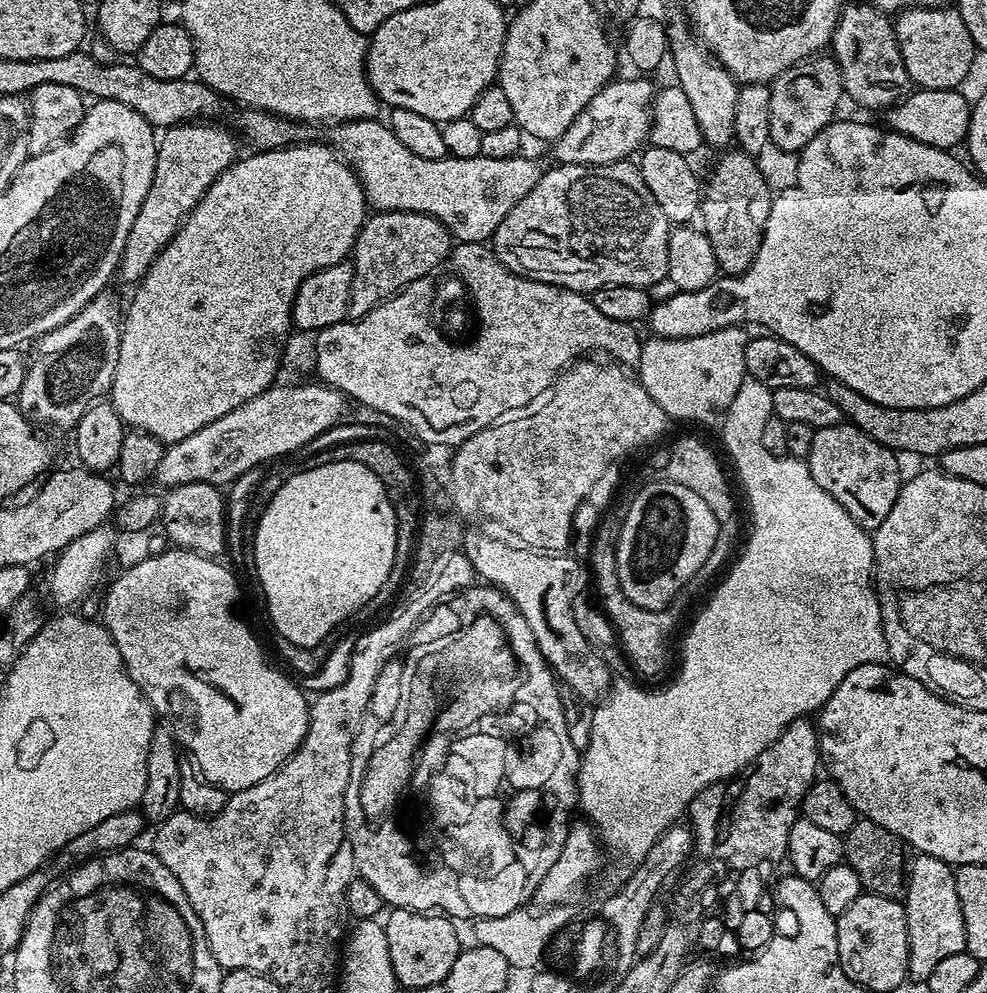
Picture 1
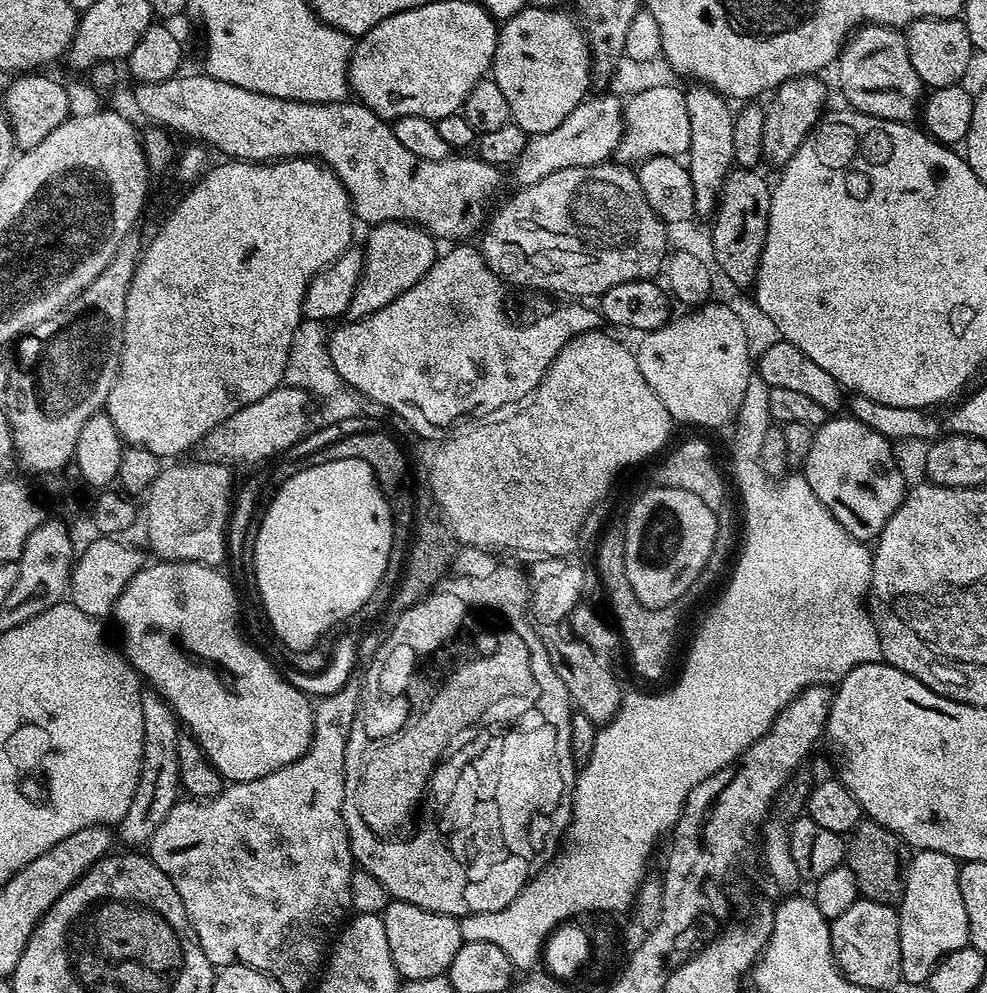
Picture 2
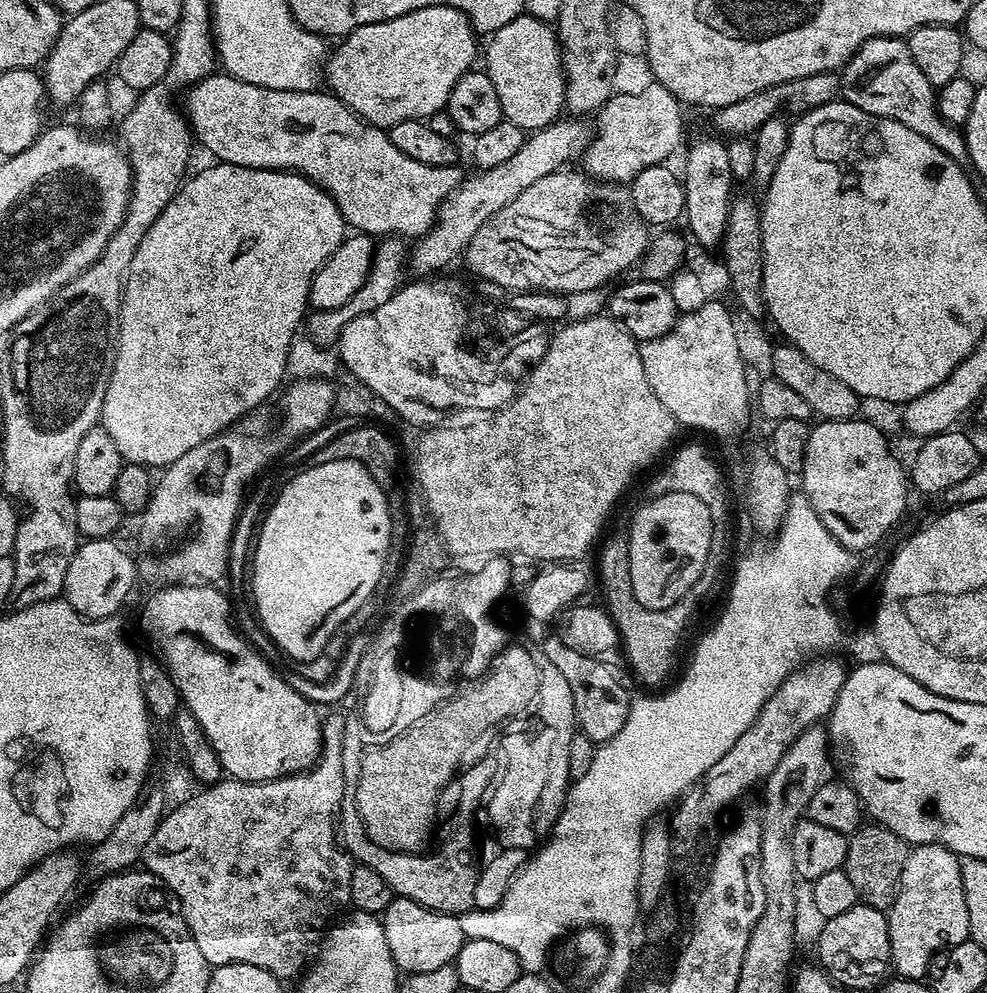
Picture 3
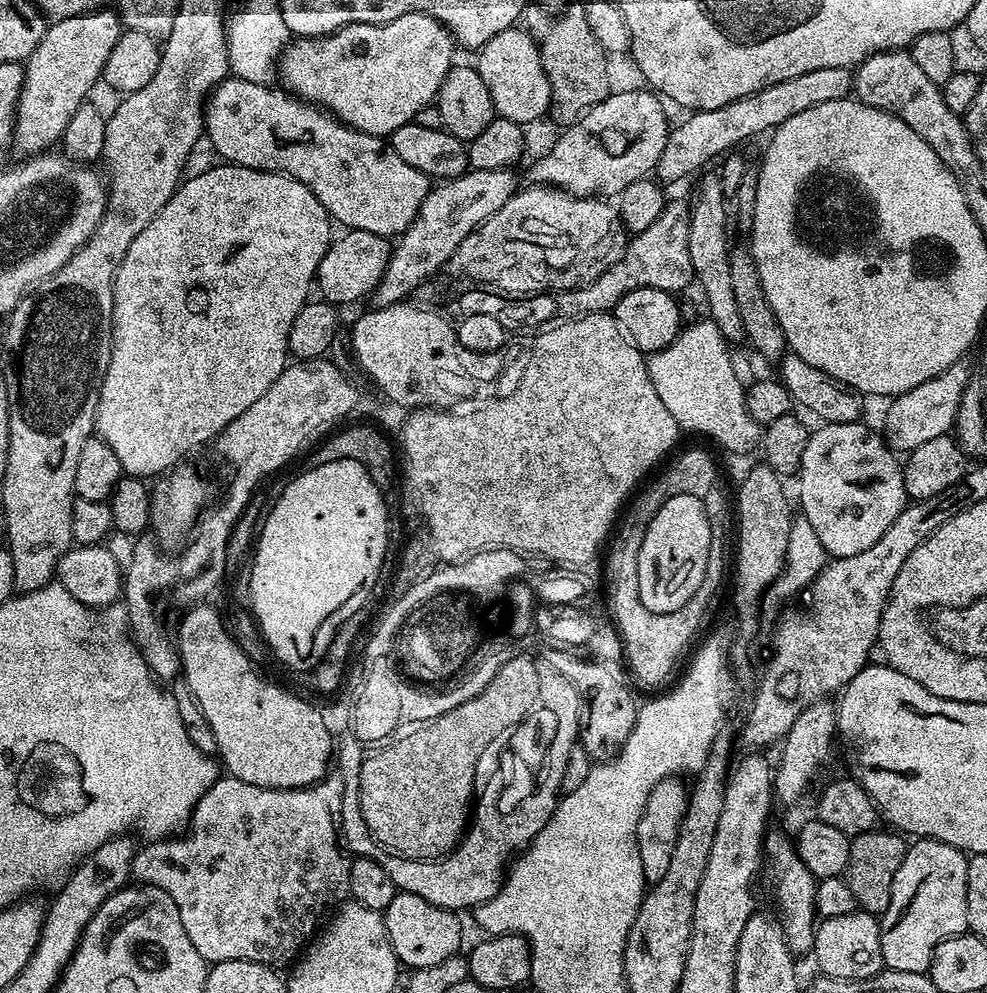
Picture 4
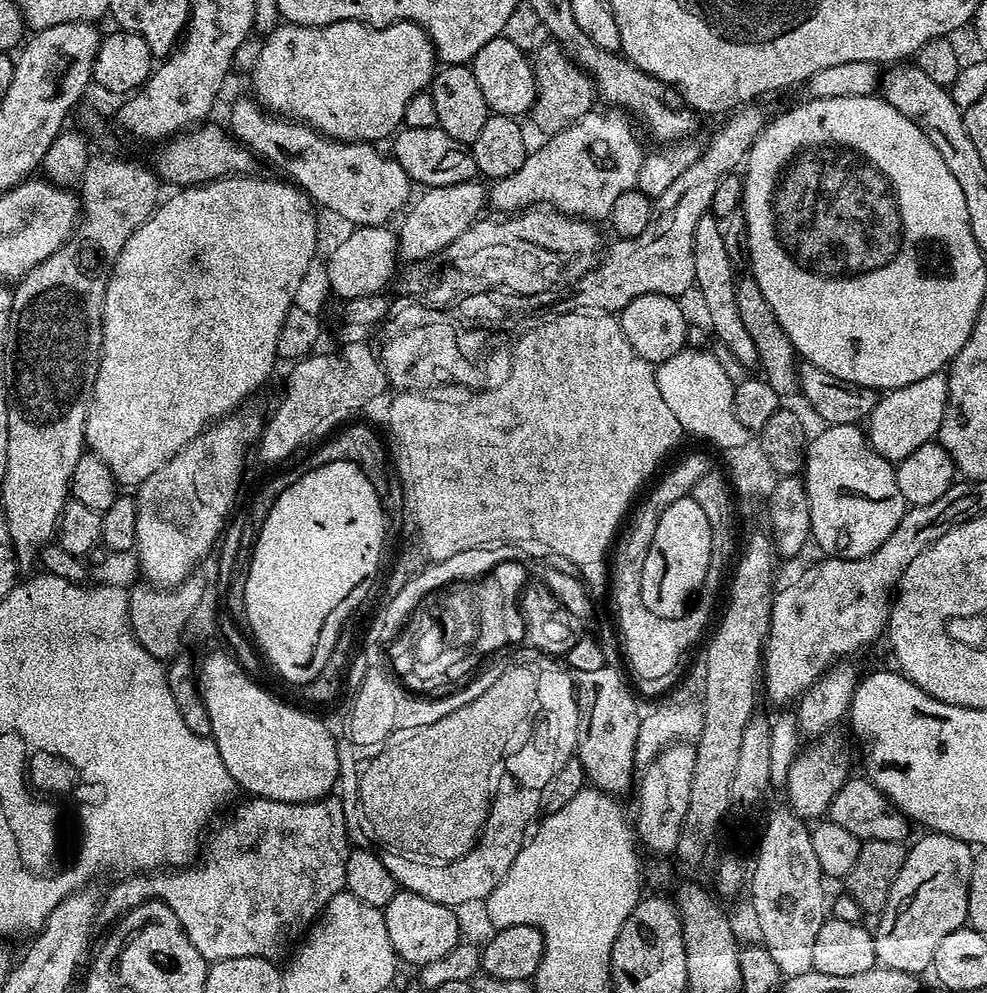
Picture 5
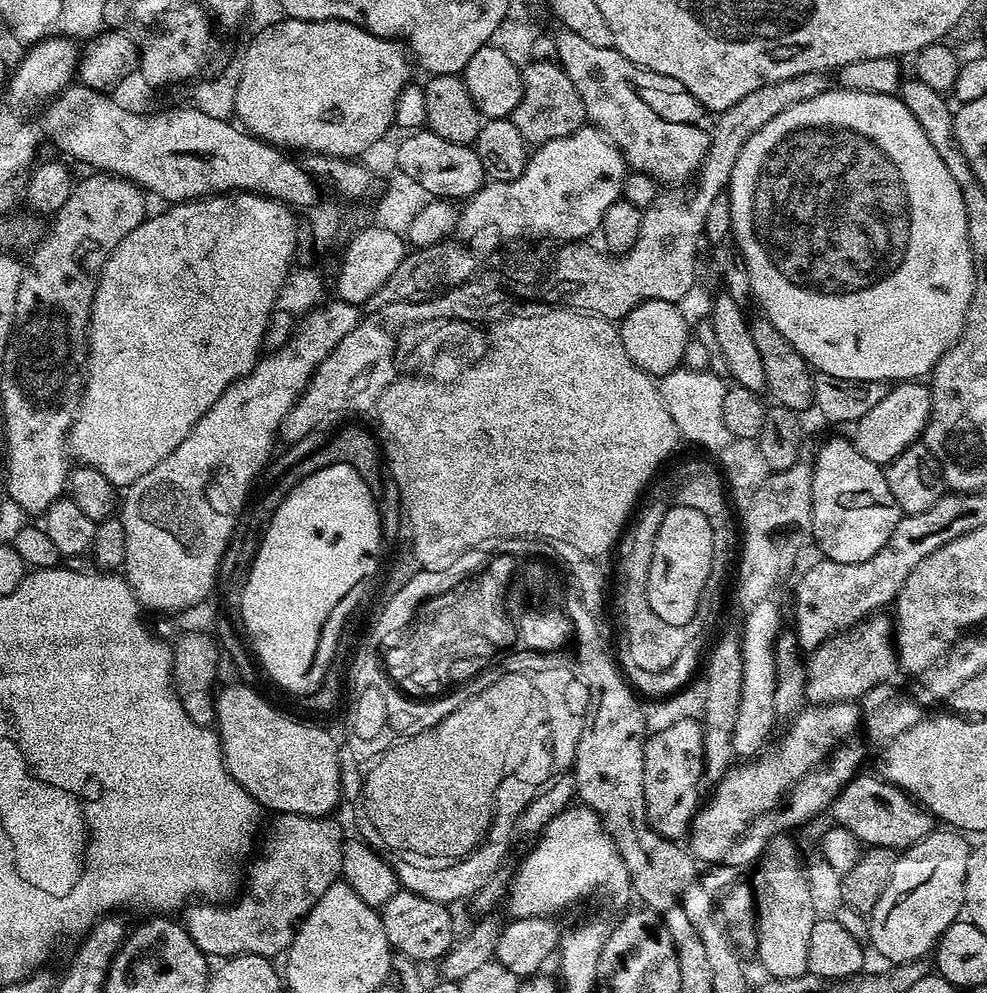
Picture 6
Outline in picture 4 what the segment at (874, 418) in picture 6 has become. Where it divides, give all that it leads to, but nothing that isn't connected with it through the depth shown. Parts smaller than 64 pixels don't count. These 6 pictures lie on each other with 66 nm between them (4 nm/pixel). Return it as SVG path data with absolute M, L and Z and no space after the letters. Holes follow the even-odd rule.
M967 359L954 362L942 374L914 386L906 394L895 397L884 416L882 435L889 448L900 454L907 454L933 438L949 435L953 431L958 406L962 402L962 394L970 383Z

